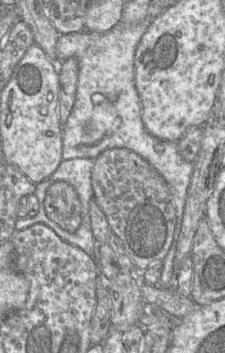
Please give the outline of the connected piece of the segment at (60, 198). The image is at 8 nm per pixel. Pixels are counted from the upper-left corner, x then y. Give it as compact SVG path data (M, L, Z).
M55 182L47 190L44 199L47 217L63 230L74 233L79 228L81 204L76 190L66 182Z

